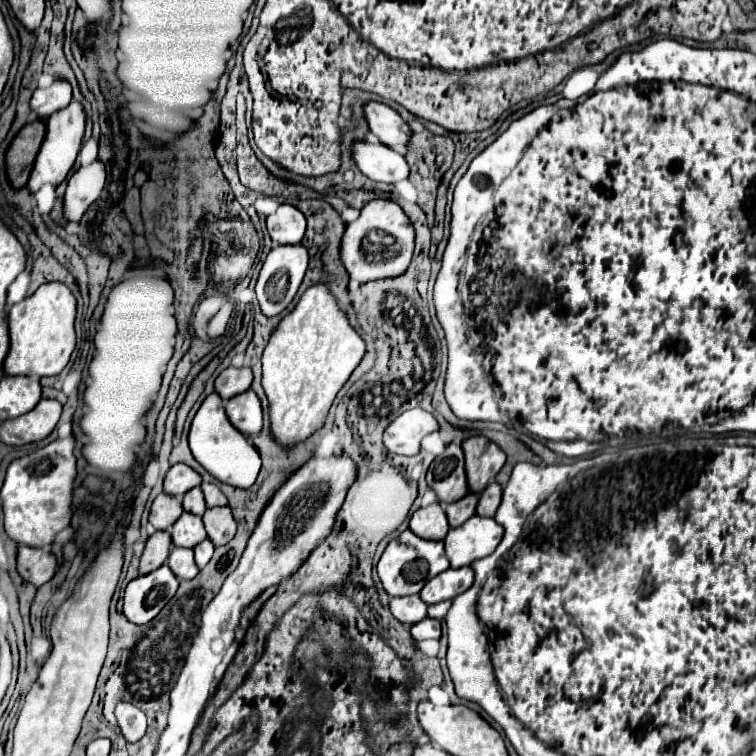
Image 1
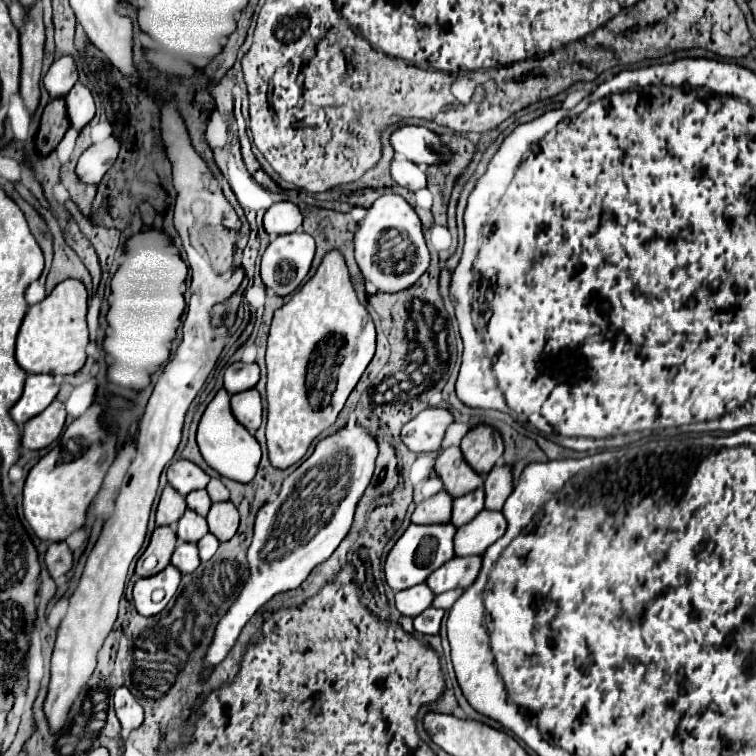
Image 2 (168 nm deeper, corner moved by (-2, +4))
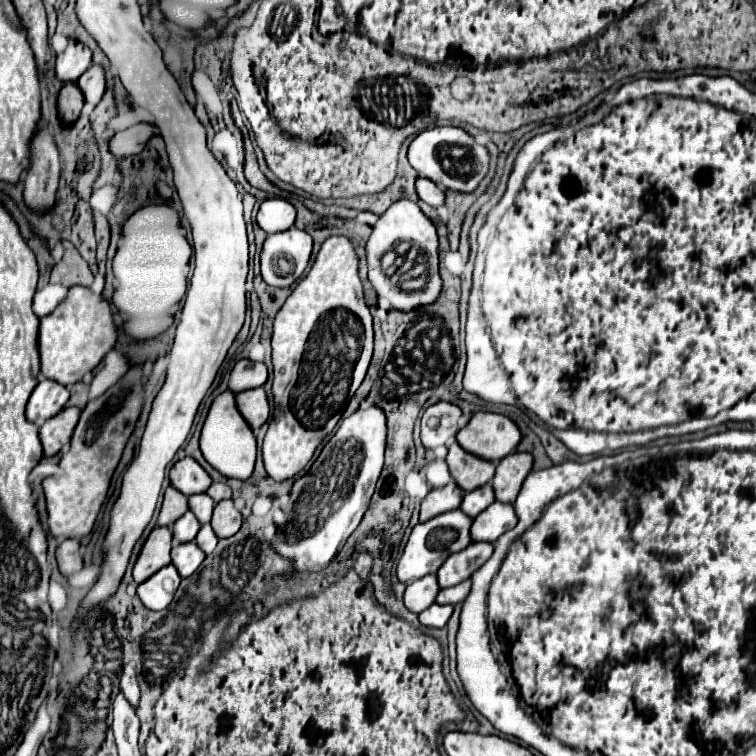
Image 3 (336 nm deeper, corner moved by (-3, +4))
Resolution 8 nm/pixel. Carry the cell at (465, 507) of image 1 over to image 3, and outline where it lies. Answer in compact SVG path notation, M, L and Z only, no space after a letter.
M482 485L476 491L466 491L462 497L462 505L460 509L468 515L468 517L476 517L478 513L482 513L488 505L494 503L494 491L492 485Z

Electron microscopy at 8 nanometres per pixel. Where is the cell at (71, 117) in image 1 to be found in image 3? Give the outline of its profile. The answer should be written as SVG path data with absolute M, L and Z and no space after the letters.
M92 65L92 67L78 79L78 87L80 87L80 91L82 91L86 103L88 103L88 97L90 97L90 101L96 97L96 101L100 103L102 93L104 93L104 87L106 87L104 69L102 69L100 65Z

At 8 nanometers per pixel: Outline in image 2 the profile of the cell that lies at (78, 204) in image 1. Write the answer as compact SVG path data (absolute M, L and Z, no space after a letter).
M109 137L101 143L91 145L77 163L77 175L85 183L101 183L107 169L115 163L121 149L119 137Z

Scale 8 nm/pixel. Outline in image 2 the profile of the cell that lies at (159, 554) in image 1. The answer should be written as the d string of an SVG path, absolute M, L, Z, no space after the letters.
M157 527L151 535L151 543L138 559L135 572L140 578L153 576L169 565L175 549L175 531L171 527Z

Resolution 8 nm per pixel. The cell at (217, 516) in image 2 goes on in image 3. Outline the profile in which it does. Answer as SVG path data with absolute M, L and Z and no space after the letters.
M228 499L228 501L220 501L214 509L214 515L212 515L212 529L214 533L224 539L224 537L232 537L240 531L240 523L242 523L242 515L240 511L234 507L234 503Z

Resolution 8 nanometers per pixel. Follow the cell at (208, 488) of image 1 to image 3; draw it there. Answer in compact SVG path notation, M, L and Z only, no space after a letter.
M212 483L210 485L210 489L206 491L216 503L218 501L222 501L222 499L230 499L232 497L232 491L230 491L230 487L228 485L224 485L224 483Z

